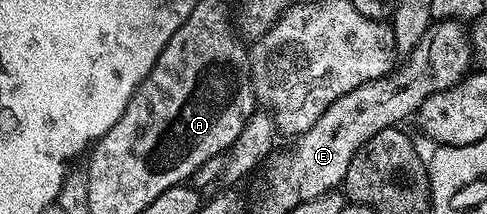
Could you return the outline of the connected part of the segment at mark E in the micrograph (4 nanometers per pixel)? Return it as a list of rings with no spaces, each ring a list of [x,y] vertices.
[[[437,23],[437,45],[433,45],[433,49],[437,49],[437,61],[441,61],[441,65],[437,65],[437,61],[433,61],[433,77],[429,77],[429,81],[421,81],[421,85],[409,85],[409,89],[405,89],[405,93],[397,93],[397,97],[389,97],[389,101],[381,101],[381,93],[369,93],[369,89],[364,85],[359,86],[358,89],[352,89],[350,93],[343,94],[339,99],[335,99],[335,103],[327,106],[319,115],[317,122],[292,142],[297,161],[291,161],[291,167],[297,167],[297,173],[301,177],[305,177],[303,191],[305,191],[305,187],[311,185],[313,194],[316,197],[322,197],[324,193],[336,190],[345,180],[347,167],[351,167],[351,159],[357,154],[358,149],[362,149],[374,135],[379,131],[396,126],[401,123],[397,121],[403,120],[404,117],[409,116],[410,118],[417,106],[429,94],[438,93],[440,89],[450,89],[462,80],[467,71],[465,64],[469,65],[471,61],[471,47],[466,30],[463,31],[460,27],[462,26],[457,23]]]

